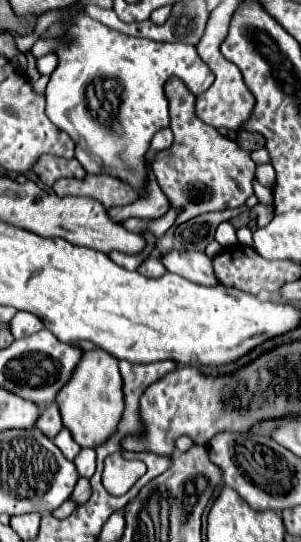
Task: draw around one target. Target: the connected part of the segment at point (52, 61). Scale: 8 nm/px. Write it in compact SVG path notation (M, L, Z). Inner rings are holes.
M48 54L48 56L42 56L38 58L38 70L40 74L52 74L58 66L58 56L56 54Z

